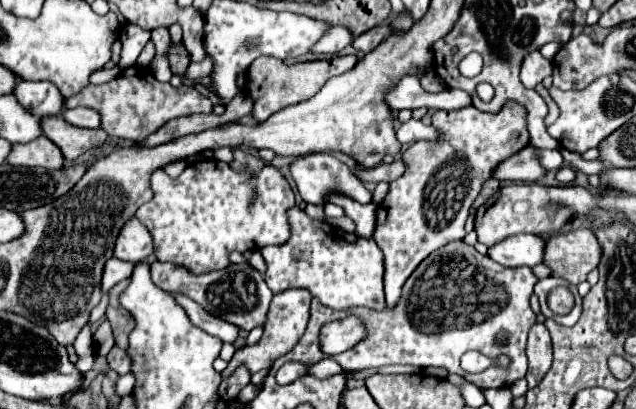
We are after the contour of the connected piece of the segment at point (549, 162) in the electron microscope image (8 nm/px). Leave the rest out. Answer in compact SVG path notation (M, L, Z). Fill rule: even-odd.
M534 147L534 149L538 151L538 161L542 163L542 167L546 167L546 171L556 171L556 169L560 169L564 165L564 159L562 159L562 155L558 151L538 149L538 147Z

